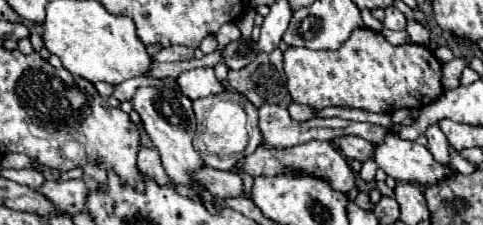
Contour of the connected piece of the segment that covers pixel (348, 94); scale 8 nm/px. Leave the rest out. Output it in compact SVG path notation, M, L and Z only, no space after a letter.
M370 28L354 30L352 36L338 50L310 50L310 48L290 46L284 52L284 72L286 72L286 86L292 100L300 104L308 104L316 110L322 110L328 106L360 108L366 112L386 112L386 106L390 110L420 108L424 104L430 104L444 92L440 82L442 66L434 58L432 50L418 44L394 46L380 32L374 32Z

